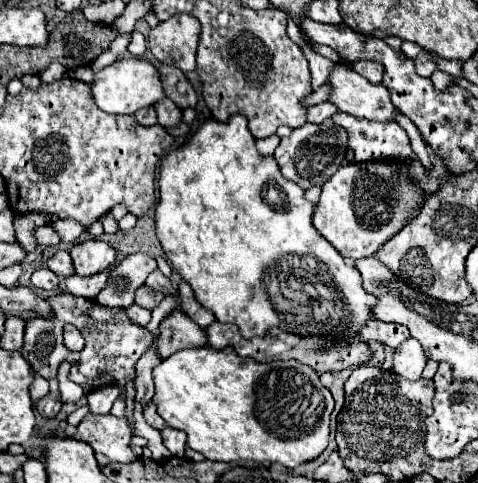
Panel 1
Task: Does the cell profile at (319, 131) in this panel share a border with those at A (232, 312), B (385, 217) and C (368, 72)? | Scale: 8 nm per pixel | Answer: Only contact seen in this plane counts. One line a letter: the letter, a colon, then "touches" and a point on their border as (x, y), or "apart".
A: touches (284, 176)
B: touches (332, 175)
C: apart

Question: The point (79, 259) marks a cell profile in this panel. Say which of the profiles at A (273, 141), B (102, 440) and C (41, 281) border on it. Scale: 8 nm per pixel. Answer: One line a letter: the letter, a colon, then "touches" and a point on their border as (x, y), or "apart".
A: apart
B: apart
C: apart

